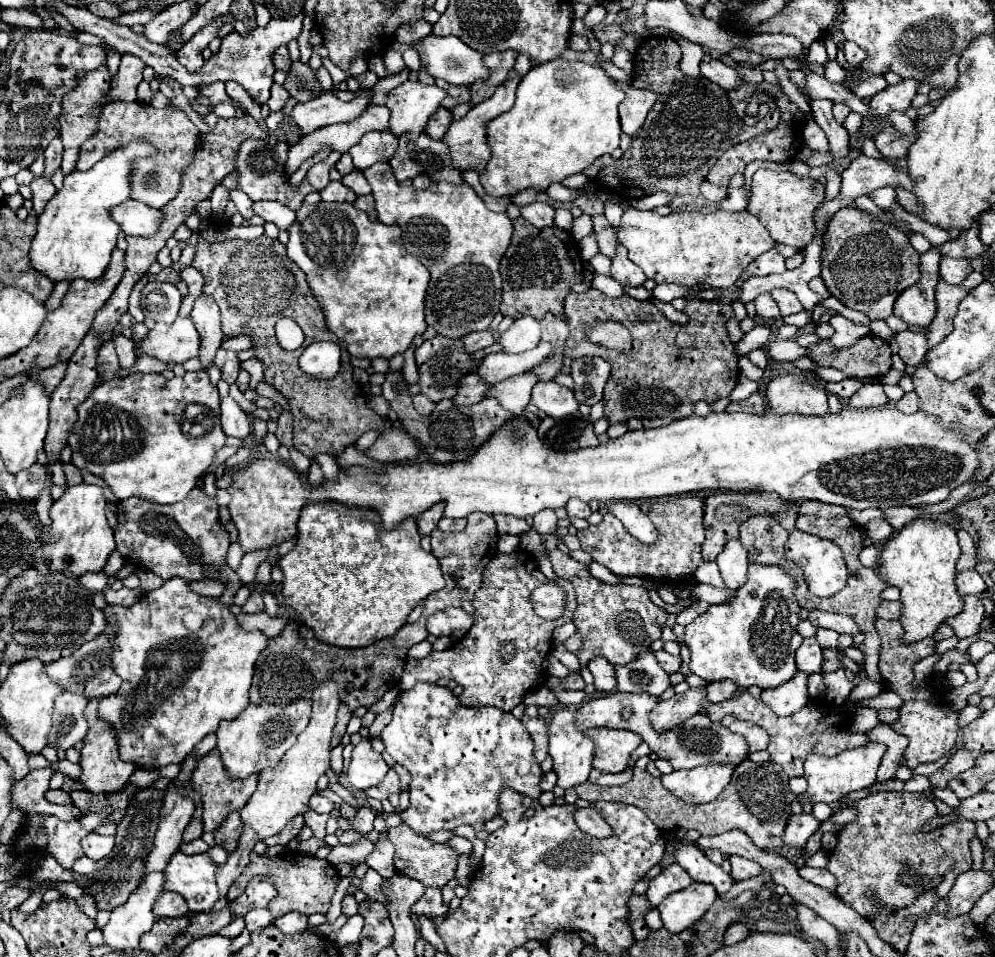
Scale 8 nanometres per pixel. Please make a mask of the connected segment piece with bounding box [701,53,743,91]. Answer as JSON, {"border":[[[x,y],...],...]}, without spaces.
{"border":[[[705,53],[703,61],[701,61],[701,75],[711,79],[713,83],[723,87],[725,91],[731,91],[731,89],[737,89],[743,85],[743,77],[739,75],[737,69],[725,65],[719,59],[713,59],[709,53]]]}

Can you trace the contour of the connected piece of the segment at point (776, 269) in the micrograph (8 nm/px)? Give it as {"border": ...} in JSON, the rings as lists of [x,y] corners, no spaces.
{"border":[[[771,249],[763,255],[759,255],[751,265],[747,267],[749,275],[771,275],[771,273],[783,273],[785,271],[785,259],[777,249]]]}

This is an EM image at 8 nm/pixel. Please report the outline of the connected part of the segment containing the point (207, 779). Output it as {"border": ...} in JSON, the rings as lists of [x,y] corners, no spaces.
{"border":[[[211,749],[205,757],[199,759],[195,775],[193,775],[193,783],[195,783],[195,791],[199,791],[203,797],[203,829],[215,831],[231,811],[243,809],[247,799],[255,793],[257,775],[249,775],[245,779],[231,779],[225,771],[225,765],[221,761],[219,751]]]}

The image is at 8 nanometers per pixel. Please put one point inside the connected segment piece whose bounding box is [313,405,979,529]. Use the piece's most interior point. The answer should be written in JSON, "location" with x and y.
{"location":[860,458]}

